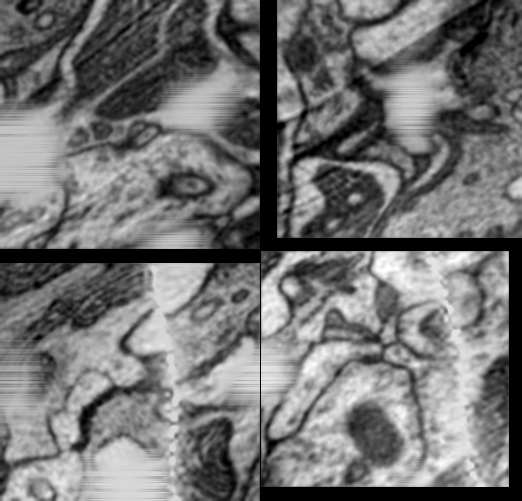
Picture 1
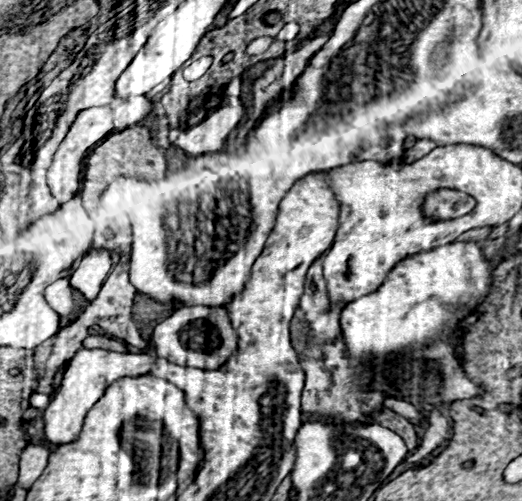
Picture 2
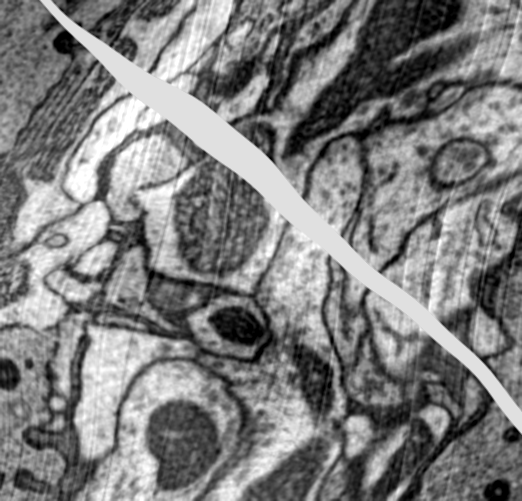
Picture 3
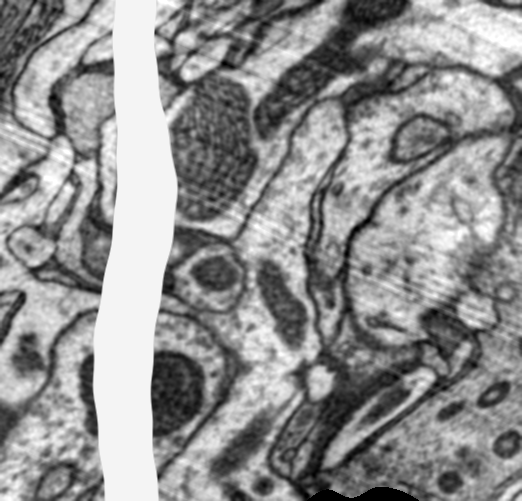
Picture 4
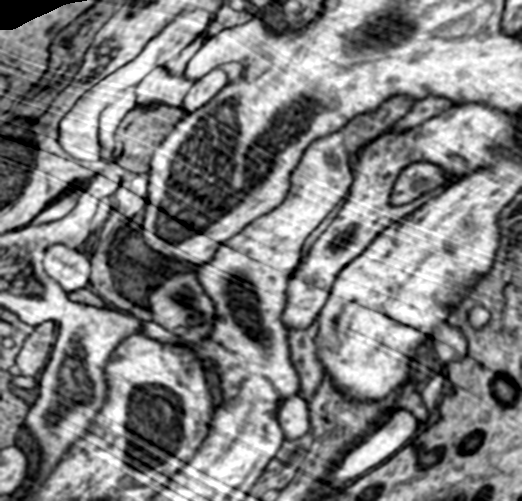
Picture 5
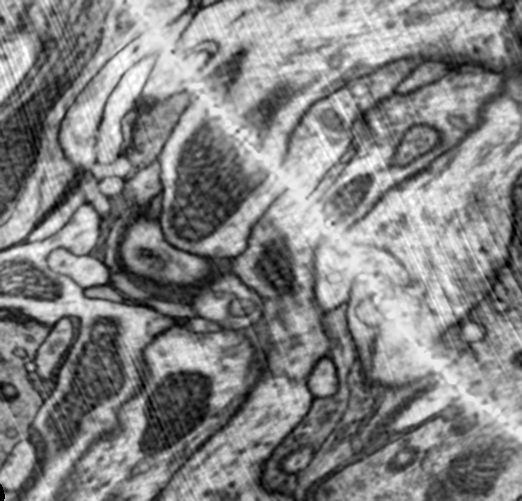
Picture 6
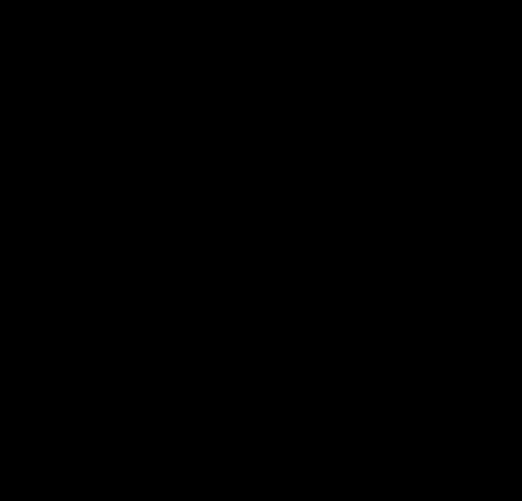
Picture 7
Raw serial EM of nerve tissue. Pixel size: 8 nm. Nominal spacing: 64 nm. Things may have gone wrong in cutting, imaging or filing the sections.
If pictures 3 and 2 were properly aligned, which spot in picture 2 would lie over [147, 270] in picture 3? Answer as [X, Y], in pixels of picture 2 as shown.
[129, 280]

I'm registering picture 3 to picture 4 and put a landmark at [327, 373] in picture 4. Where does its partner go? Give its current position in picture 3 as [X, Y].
[357, 424]

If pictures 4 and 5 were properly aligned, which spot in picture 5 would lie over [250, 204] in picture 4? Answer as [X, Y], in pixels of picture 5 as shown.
[227, 235]

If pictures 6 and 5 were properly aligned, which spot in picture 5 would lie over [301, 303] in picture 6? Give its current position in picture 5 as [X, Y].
[261, 329]

